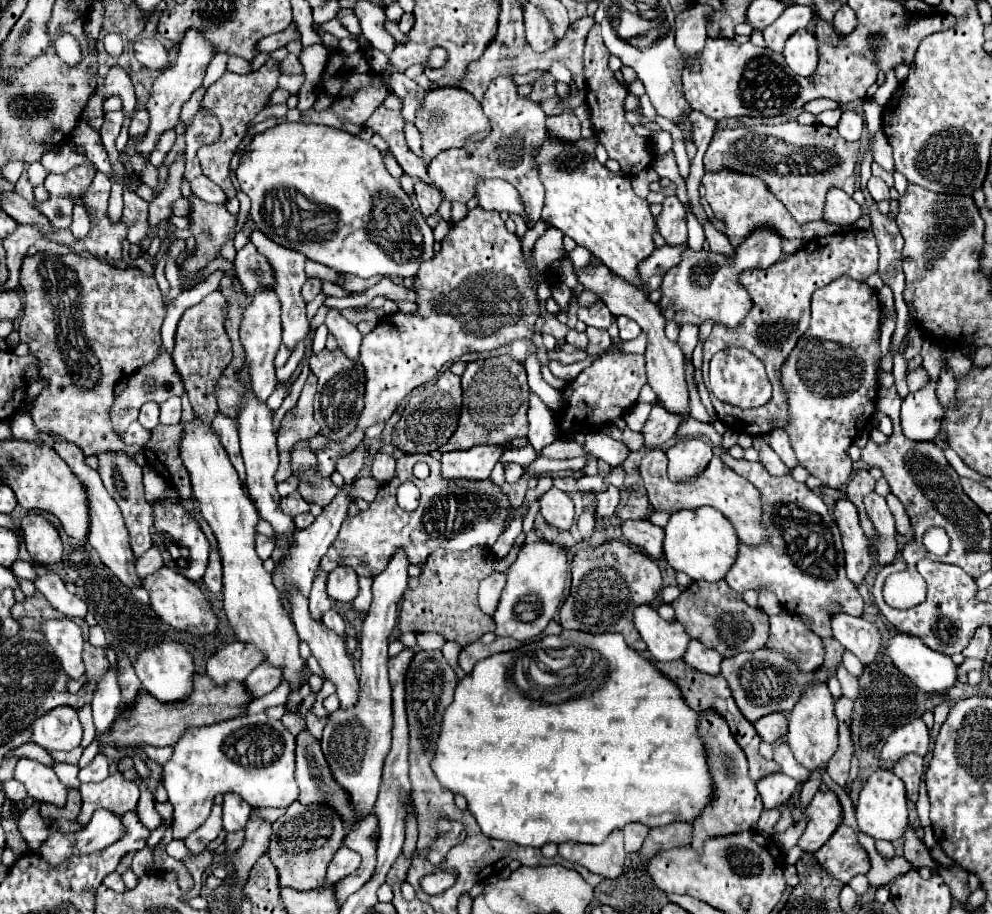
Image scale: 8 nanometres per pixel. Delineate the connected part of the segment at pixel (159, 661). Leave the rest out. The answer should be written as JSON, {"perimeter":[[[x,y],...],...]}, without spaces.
{"perimeter":[[[162,642],[154,648],[140,652],[134,660],[134,670],[142,682],[142,688],[164,704],[182,702],[194,690],[194,686],[192,686],[192,682],[194,682],[194,658],[178,642]]]}

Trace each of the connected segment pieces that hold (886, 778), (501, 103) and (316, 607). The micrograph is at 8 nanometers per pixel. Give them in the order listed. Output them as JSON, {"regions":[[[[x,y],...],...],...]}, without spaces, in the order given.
{"regions":[[[[876,770],[866,786],[862,788],[856,804],[856,820],[860,832],[872,836],[874,840],[888,840],[896,842],[902,838],[908,826],[908,808],[906,808],[906,794],[902,780],[888,770]]],[[[500,76],[488,86],[482,98],[482,108],[492,122],[492,132],[488,138],[480,142],[468,142],[464,148],[452,148],[438,154],[428,164],[428,176],[440,188],[444,200],[458,200],[464,204],[476,194],[478,180],[502,178],[520,192],[526,214],[530,216],[530,226],[534,226],[540,220],[544,206],[544,186],[538,178],[538,166],[534,162],[538,146],[542,146],[542,138],[546,136],[544,108],[532,102],[528,96],[518,96],[510,76]]],[[[318,568],[316,576],[314,576],[314,586],[310,592],[310,614],[312,614],[312,618],[322,618],[322,614],[326,610],[330,610],[332,602],[326,594],[326,578],[328,578],[328,572]]]]}

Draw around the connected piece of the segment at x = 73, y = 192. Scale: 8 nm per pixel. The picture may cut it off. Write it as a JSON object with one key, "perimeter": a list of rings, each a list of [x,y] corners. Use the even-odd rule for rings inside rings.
{"perimeter":[[[74,166],[66,174],[48,174],[44,188],[50,196],[46,202],[36,204],[36,208],[54,228],[68,228],[72,222],[72,200],[84,196],[94,174],[94,166]]]}

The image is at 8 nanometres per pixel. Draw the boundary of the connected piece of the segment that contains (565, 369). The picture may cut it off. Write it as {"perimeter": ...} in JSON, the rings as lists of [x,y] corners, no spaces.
{"perimeter":[[[588,355],[583,361],[570,365],[562,365],[557,361],[550,361],[548,368],[557,378],[570,382],[574,380],[580,372],[590,366],[597,358],[600,358],[600,355]]]}

